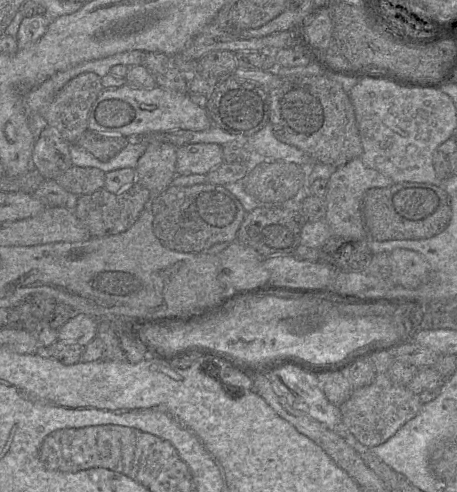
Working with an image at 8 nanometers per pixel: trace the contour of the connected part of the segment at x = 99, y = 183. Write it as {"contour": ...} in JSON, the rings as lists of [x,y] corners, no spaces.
{"contour":[[[72,165],[55,181],[65,190],[80,196],[104,188],[105,177],[105,173],[98,168]]]}

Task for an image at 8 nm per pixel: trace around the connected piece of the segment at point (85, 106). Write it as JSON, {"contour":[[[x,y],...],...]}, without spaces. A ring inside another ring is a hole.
{"contour":[[[95,73],[76,76],[40,111],[45,125],[55,128],[69,144],[76,142],[88,130],[90,109],[103,89],[102,78]]]}

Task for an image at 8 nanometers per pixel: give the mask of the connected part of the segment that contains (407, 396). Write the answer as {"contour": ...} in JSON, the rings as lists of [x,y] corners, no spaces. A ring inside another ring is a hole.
{"contour":[[[381,374],[377,375],[370,385],[354,389],[339,408],[347,430],[361,444],[374,447],[393,436],[418,414],[422,406],[419,395],[413,393],[407,386],[394,384],[387,374]]]}

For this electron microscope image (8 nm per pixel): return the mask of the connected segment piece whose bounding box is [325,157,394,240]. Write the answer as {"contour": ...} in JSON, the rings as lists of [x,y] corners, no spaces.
{"contour":[[[354,158],[335,169],[327,182],[325,219],[333,234],[355,240],[368,239],[362,215],[362,200],[367,190],[394,184],[391,178],[367,167],[362,159]]]}

